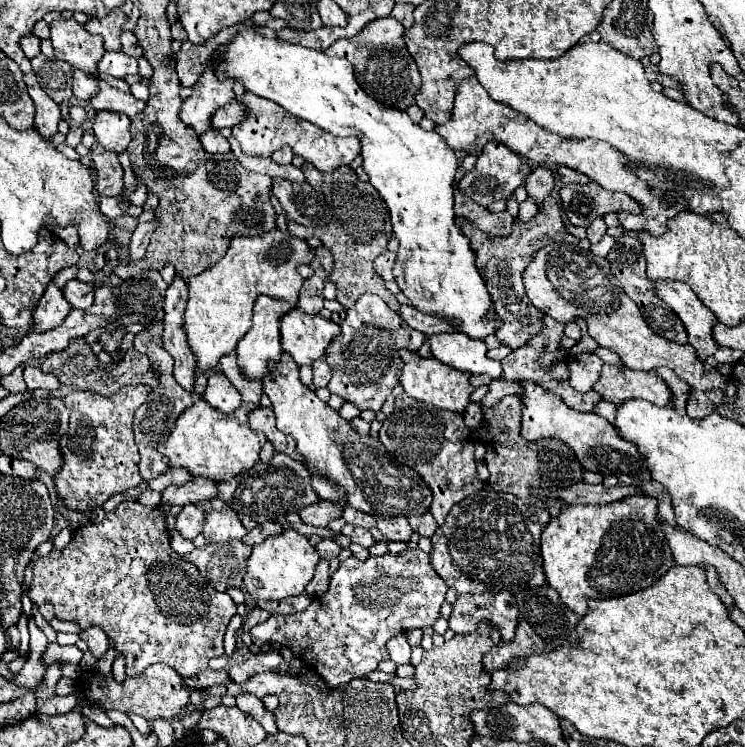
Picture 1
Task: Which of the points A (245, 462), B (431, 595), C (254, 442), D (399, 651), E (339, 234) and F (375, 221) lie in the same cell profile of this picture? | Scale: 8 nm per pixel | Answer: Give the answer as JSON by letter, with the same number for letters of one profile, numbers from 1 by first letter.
{"A":1,"B":2,"C":1,"D":3,"E":4,"F":4}

